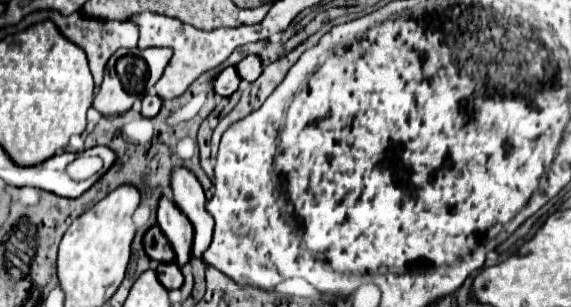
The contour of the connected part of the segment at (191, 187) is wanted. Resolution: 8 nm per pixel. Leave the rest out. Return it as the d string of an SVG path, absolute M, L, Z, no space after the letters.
M173 168L171 190L173 190L175 204L189 218L189 222L193 224L193 230L195 230L191 254L201 258L201 252L205 252L207 244L211 244L211 232L213 232L213 220L205 210L203 188L191 170Z

